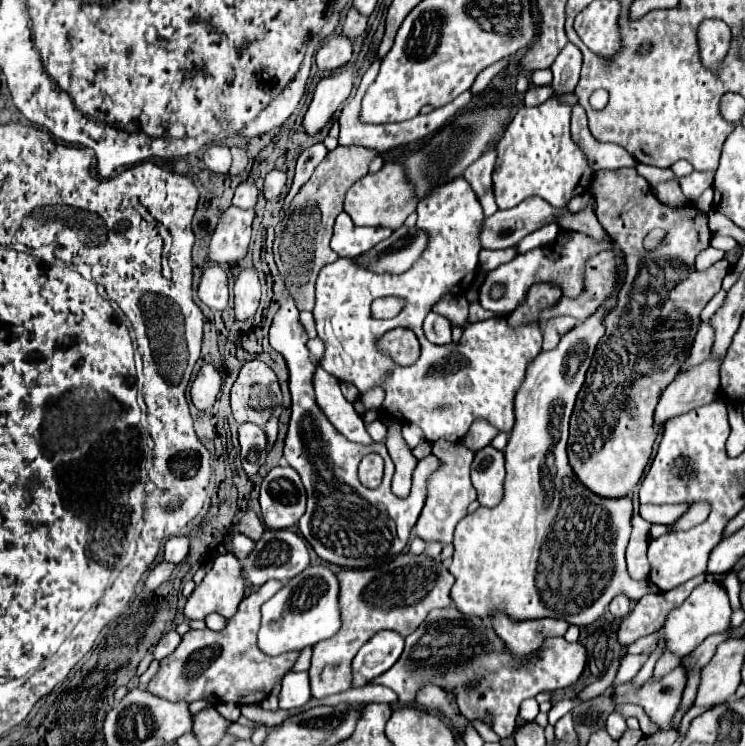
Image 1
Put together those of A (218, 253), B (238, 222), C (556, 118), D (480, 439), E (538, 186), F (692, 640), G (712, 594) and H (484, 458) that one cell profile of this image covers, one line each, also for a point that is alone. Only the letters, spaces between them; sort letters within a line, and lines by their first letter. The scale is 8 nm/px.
A B
C E
D
F G
H

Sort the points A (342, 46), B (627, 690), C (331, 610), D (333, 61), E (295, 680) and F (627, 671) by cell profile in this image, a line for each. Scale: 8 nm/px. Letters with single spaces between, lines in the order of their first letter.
A D
B
C
E
F

